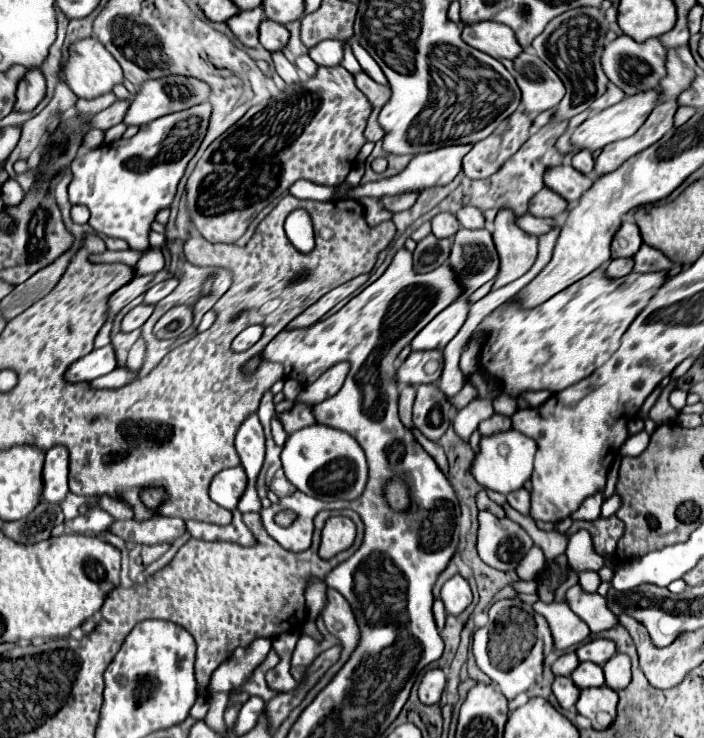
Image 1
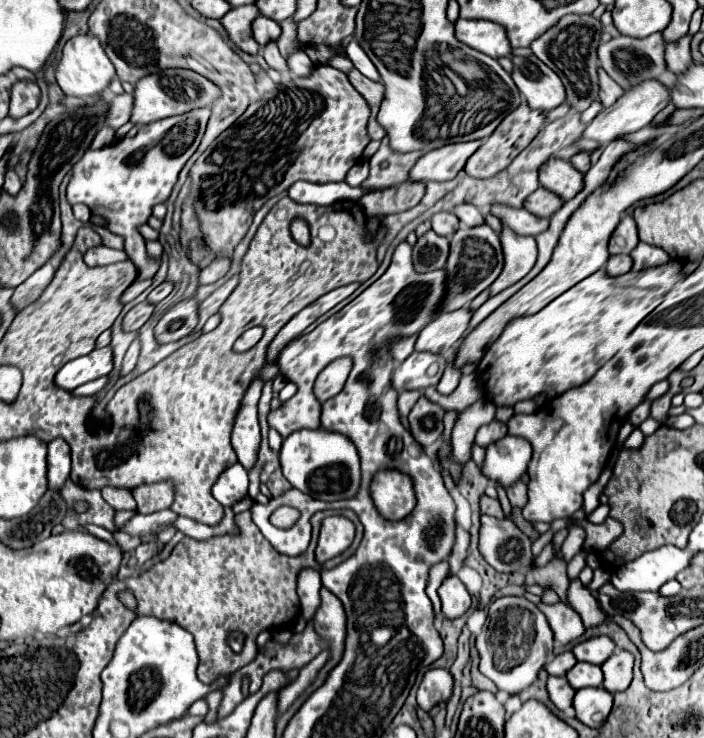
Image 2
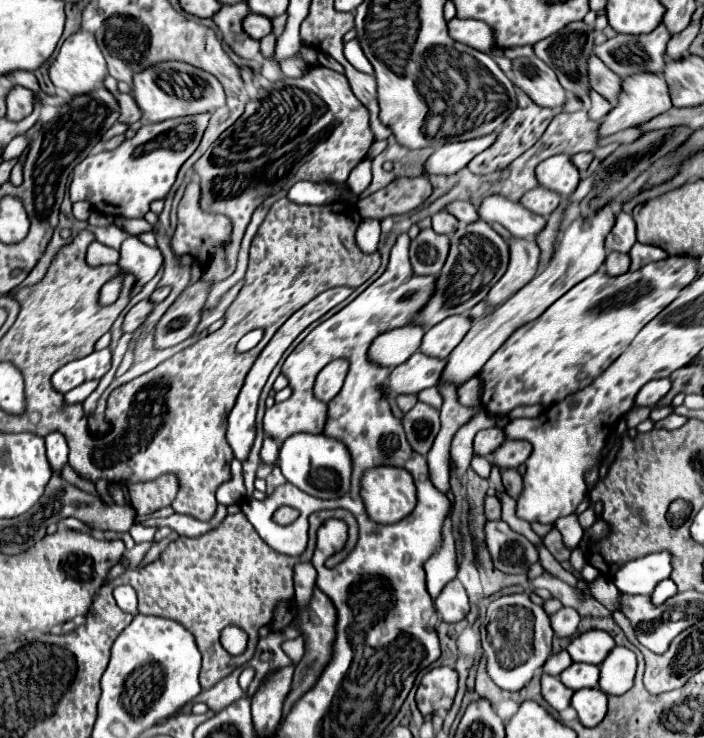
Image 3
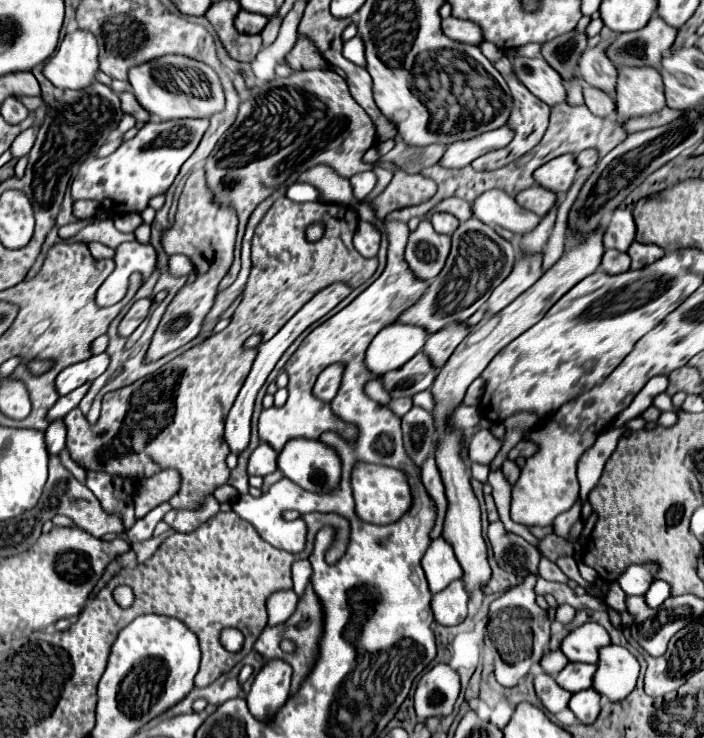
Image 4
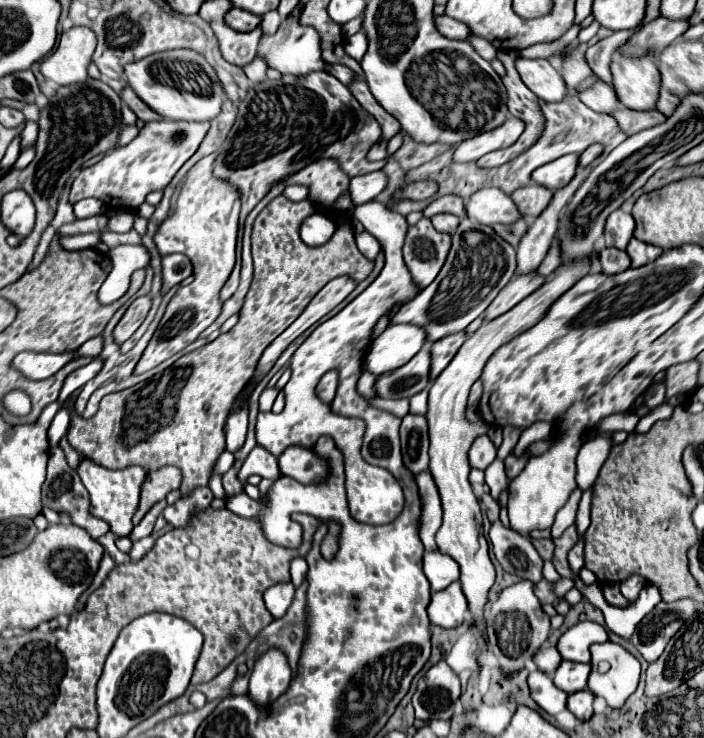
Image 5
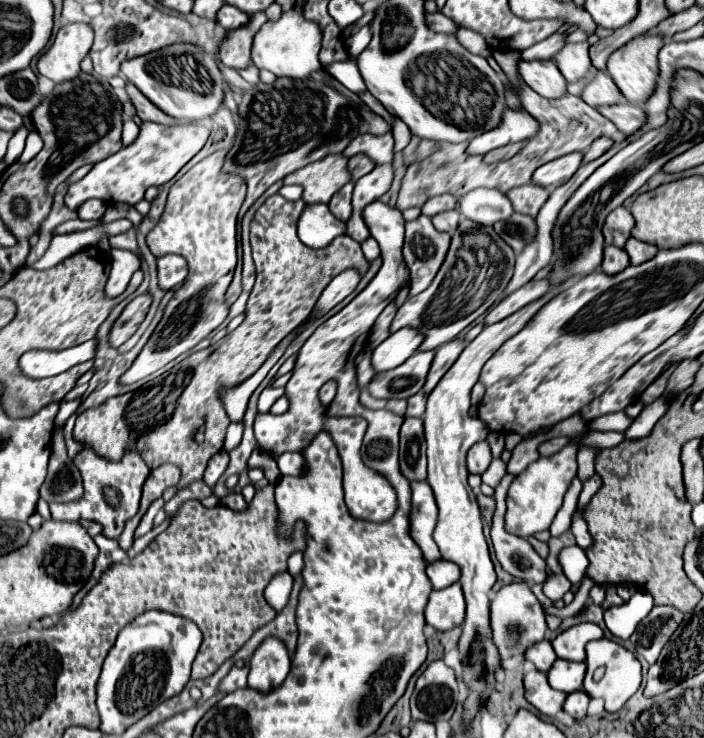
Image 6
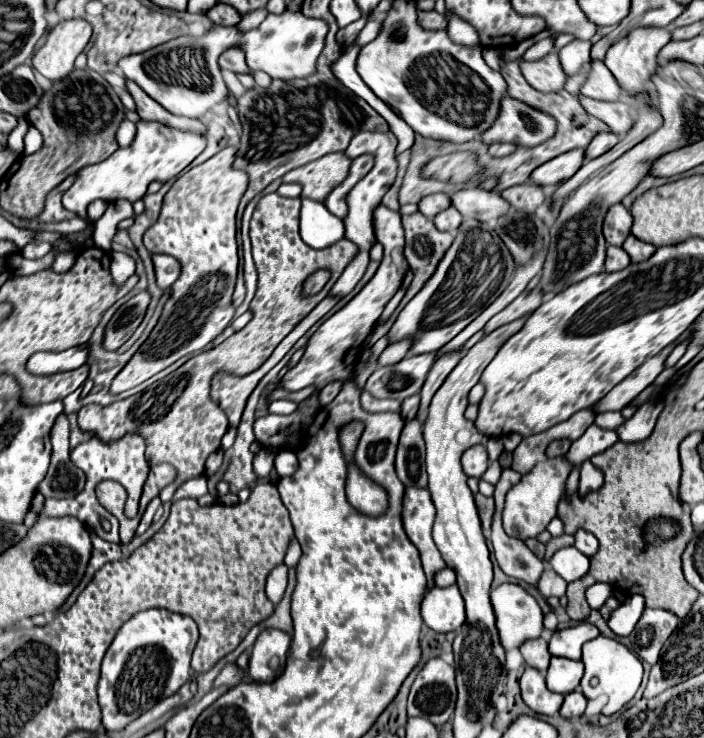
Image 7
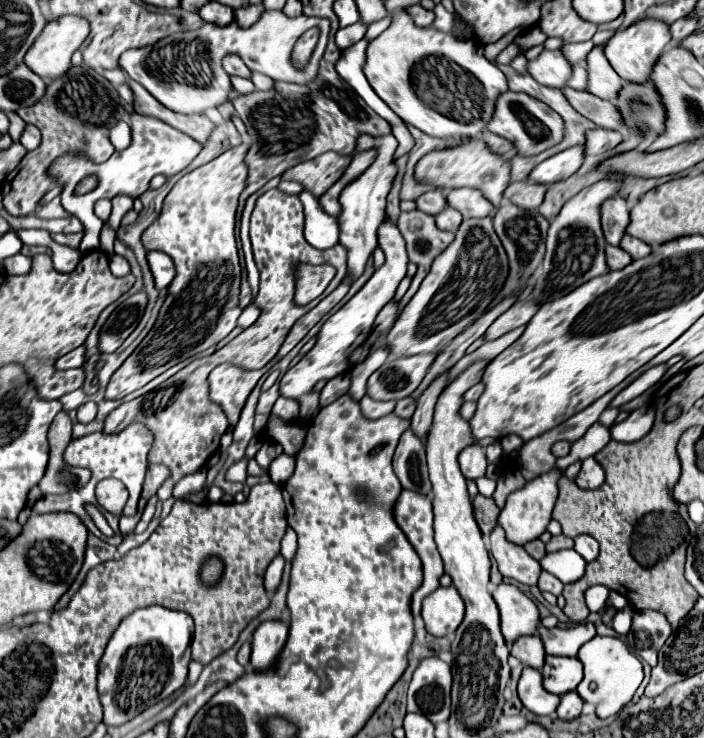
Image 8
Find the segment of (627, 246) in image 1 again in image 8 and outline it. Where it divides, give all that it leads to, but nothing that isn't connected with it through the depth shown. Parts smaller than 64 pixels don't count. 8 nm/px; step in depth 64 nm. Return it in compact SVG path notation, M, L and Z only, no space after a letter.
M612 196L602 204L600 224L602 224L602 232L608 244L612 246L620 244L620 238L626 234L628 222L630 222L630 214L628 214L626 200L622 196Z

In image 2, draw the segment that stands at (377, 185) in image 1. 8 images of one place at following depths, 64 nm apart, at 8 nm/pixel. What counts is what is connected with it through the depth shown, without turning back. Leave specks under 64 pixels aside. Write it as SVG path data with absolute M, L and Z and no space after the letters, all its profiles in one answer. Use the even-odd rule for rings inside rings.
M474 140L474 142L446 144L442 148L430 150L412 168L410 180L414 182L452 180L464 168L468 156L472 156L472 152L476 152L480 146L482 146L482 140ZM294 182L288 190L288 196L300 204L316 204L316 206L330 206L336 200L358 200L368 190L352 188L346 182L336 184L314 184L314 182Z

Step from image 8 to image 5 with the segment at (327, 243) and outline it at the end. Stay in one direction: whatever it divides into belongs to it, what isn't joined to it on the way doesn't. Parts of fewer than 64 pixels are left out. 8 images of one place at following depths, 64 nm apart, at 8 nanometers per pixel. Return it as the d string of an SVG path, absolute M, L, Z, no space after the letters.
M318 210L310 214L302 224L300 224L300 238L308 246L322 246L326 244L332 234L336 232L336 222L332 220L328 210Z

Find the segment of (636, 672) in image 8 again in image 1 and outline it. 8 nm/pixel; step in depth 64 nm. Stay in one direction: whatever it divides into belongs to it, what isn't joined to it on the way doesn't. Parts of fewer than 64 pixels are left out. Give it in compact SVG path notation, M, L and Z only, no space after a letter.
M616 654L604 664L604 676L606 676L606 686L612 690L622 690L630 684L632 674L630 674L630 656L628 654Z

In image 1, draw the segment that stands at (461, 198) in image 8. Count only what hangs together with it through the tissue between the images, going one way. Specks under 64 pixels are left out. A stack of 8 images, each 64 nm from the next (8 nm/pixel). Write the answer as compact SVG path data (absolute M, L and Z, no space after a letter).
M528 212L522 214L522 216L516 216L514 224L520 230L524 230L526 234L532 234L532 236L542 236L542 234L550 232L556 226L556 222L552 218L536 218L536 216L528 214Z

